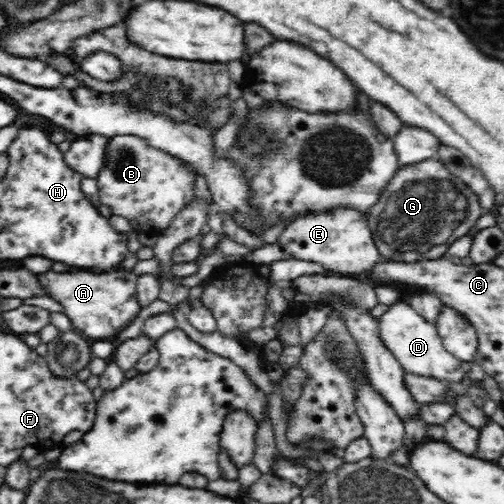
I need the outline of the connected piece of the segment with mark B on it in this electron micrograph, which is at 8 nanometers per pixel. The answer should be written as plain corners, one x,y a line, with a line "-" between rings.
117,135
107,139
105,159
97,175
99,200
124,216
136,234
156,238
172,219
194,198
197,174
178,157
153,148
144,138
135,135

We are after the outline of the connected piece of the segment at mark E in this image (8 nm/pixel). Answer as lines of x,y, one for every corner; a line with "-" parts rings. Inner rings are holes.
338,204
324,211
307,211
294,215
288,220
274,247
252,250
243,257
243,262
251,267
259,264
271,265
288,257
321,264
331,274
358,277
382,259
375,244
366,211

